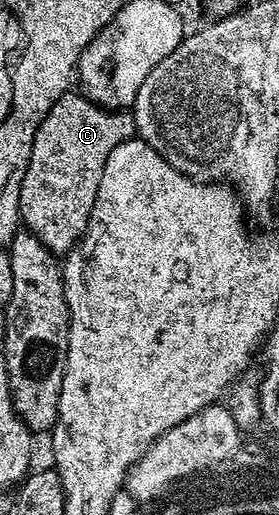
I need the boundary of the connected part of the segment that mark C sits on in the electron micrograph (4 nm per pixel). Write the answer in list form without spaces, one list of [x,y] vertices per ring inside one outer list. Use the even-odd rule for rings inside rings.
[[[68,93],[60,97],[60,101],[48,109],[48,117],[40,121],[36,137],[32,141],[32,157],[20,185],[18,213],[21,226],[31,231],[55,256],[65,256],[66,252],[80,242],[86,231],[88,217],[96,201],[96,189],[100,189],[100,177],[104,177],[108,153],[112,153],[116,145],[135,138],[135,135],[134,117],[129,110],[99,107],[81,93]]]

